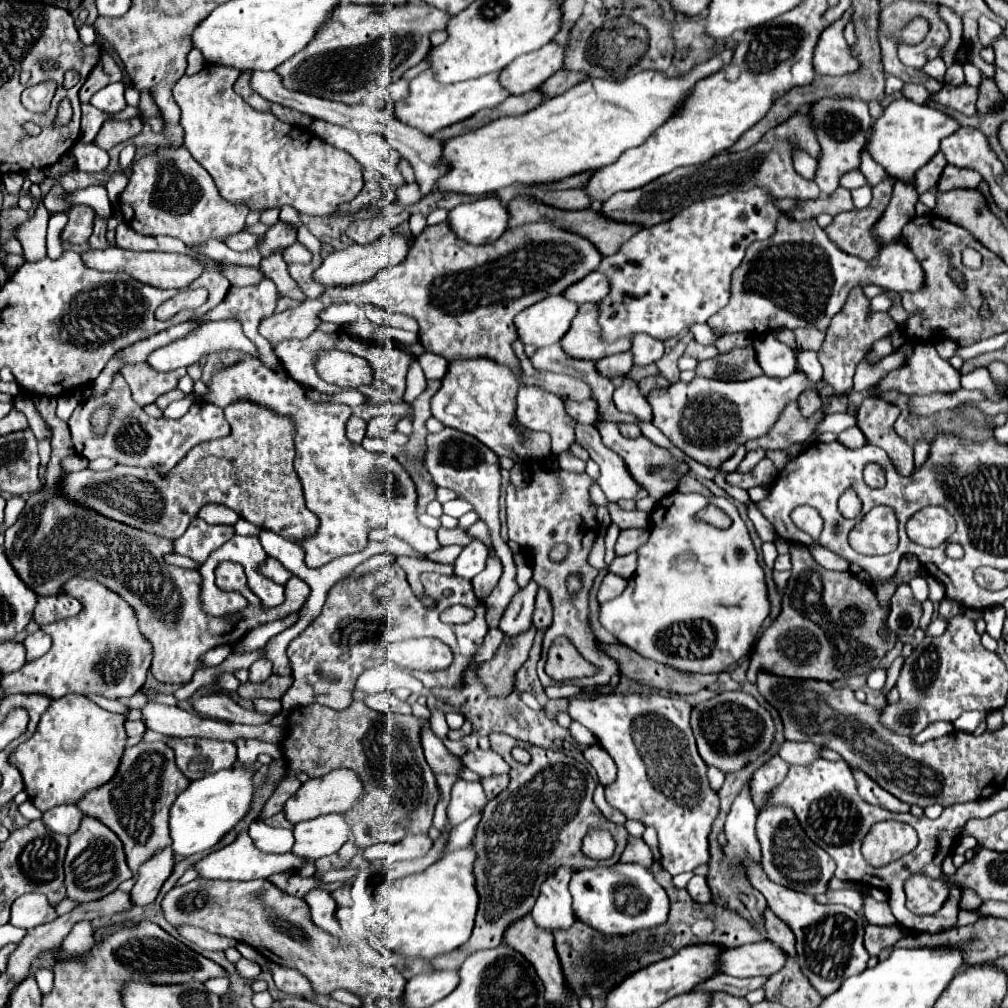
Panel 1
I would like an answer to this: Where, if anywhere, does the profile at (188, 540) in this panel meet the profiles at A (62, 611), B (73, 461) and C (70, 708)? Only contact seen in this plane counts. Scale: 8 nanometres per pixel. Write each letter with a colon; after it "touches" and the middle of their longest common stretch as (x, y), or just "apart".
A: apart
B: apart
C: apart

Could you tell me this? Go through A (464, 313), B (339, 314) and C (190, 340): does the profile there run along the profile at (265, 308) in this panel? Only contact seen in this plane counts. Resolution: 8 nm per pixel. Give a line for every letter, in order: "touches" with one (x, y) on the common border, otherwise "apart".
A: touches (258, 330)
B: apart
C: touches (242, 329)

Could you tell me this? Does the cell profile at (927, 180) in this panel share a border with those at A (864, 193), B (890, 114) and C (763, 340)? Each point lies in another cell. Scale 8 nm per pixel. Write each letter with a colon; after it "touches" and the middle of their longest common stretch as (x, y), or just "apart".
A: apart
B: touches (922, 166)
C: apart

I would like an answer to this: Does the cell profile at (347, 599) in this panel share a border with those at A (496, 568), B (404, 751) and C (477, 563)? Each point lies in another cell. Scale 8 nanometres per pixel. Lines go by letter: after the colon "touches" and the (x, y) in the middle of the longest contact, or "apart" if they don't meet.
A: touches (474, 591)
B: touches (323, 705)
C: touches (462, 577)

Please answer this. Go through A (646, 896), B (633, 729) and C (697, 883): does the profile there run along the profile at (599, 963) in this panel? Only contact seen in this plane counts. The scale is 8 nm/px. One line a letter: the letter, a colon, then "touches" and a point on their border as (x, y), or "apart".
A: touches (640, 930)
B: touches (666, 870)
C: touches (694, 899)

